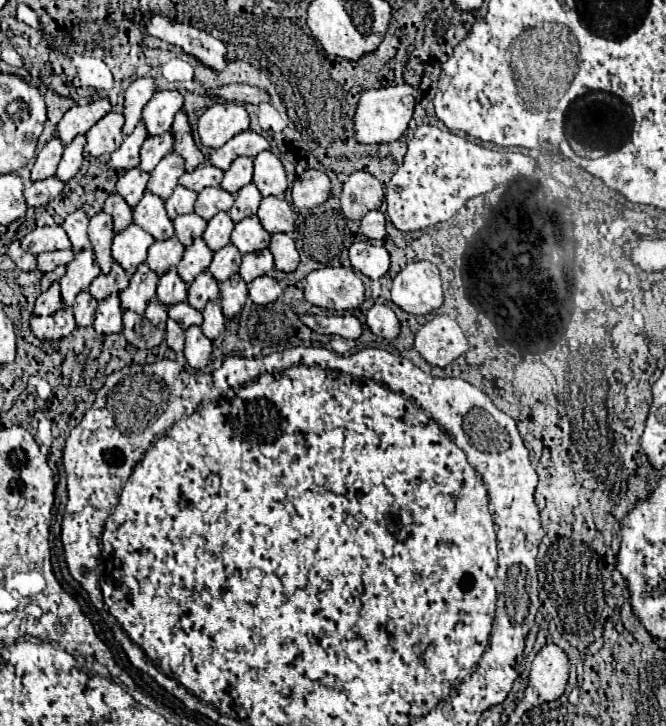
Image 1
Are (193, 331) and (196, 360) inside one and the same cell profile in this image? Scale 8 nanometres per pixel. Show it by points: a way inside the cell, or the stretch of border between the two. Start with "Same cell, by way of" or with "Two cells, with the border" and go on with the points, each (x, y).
Same cell, by way of (194, 346)

